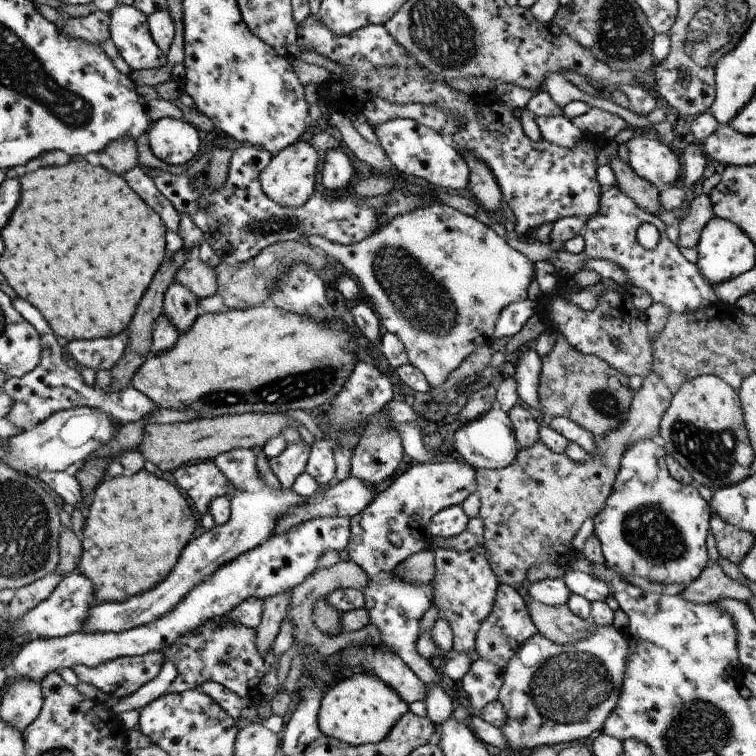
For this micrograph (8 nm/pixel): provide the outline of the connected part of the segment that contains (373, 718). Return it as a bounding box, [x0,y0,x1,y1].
[319,672,409,746]

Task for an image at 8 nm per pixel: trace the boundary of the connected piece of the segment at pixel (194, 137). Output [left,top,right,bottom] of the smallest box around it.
[149,117,201,166]

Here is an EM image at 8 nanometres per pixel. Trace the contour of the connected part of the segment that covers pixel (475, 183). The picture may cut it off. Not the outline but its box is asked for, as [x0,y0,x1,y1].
[461,152,502,212]

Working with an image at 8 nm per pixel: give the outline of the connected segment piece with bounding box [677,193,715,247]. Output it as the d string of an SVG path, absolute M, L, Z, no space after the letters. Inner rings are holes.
M702 193L688 202L688 214L679 220L680 247L696 247L705 224L715 215L708 195Z

